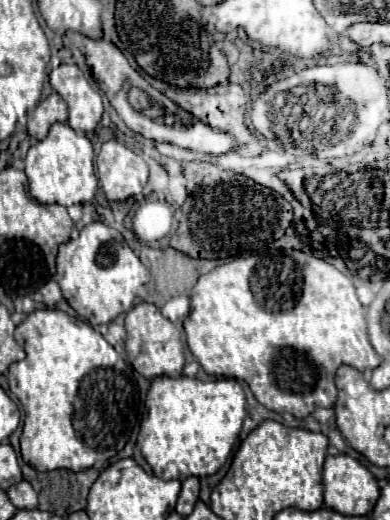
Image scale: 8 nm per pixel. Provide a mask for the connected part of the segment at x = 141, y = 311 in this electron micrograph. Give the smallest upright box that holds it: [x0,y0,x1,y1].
[125,302,185,378]

